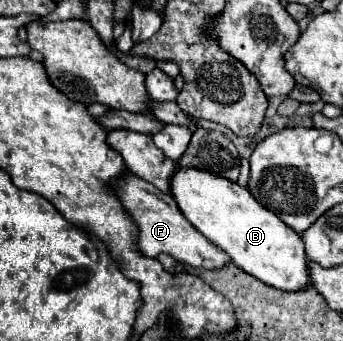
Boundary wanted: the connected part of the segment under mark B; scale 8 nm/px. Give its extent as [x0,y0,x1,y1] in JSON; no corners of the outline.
[170,166,310,290]

